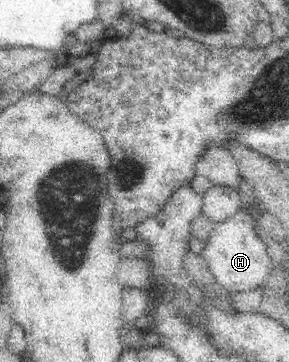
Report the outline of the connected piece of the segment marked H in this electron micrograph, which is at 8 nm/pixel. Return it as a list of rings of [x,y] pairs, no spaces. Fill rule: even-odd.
[[[236,211],[229,219],[215,222],[205,241],[200,260],[207,266],[212,278],[230,294],[263,288],[271,275],[272,256],[261,242],[256,223],[244,211]]]

